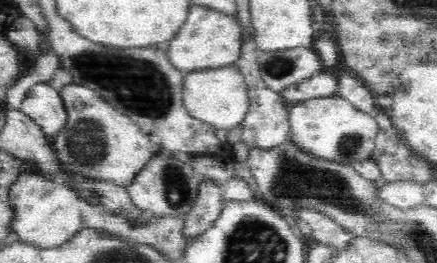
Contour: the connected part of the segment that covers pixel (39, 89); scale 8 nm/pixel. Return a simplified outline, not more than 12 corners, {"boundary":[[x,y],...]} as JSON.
{"boundary":[[48,82],[30,87],[20,110],[50,139],[67,121]]}

